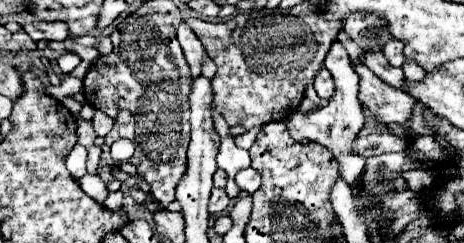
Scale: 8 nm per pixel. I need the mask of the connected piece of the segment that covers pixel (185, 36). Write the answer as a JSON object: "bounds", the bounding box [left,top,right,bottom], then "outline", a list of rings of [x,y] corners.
{"bounds":[176,24,206,80],"outline":[[[180,24],[178,30],[176,30],[176,38],[184,50],[184,56],[186,60],[190,62],[190,71],[192,80],[200,76],[200,68],[202,68],[202,60],[206,58],[206,52],[204,52],[204,46],[200,44],[200,40],[196,38],[196,34],[188,28],[188,24]]]}

